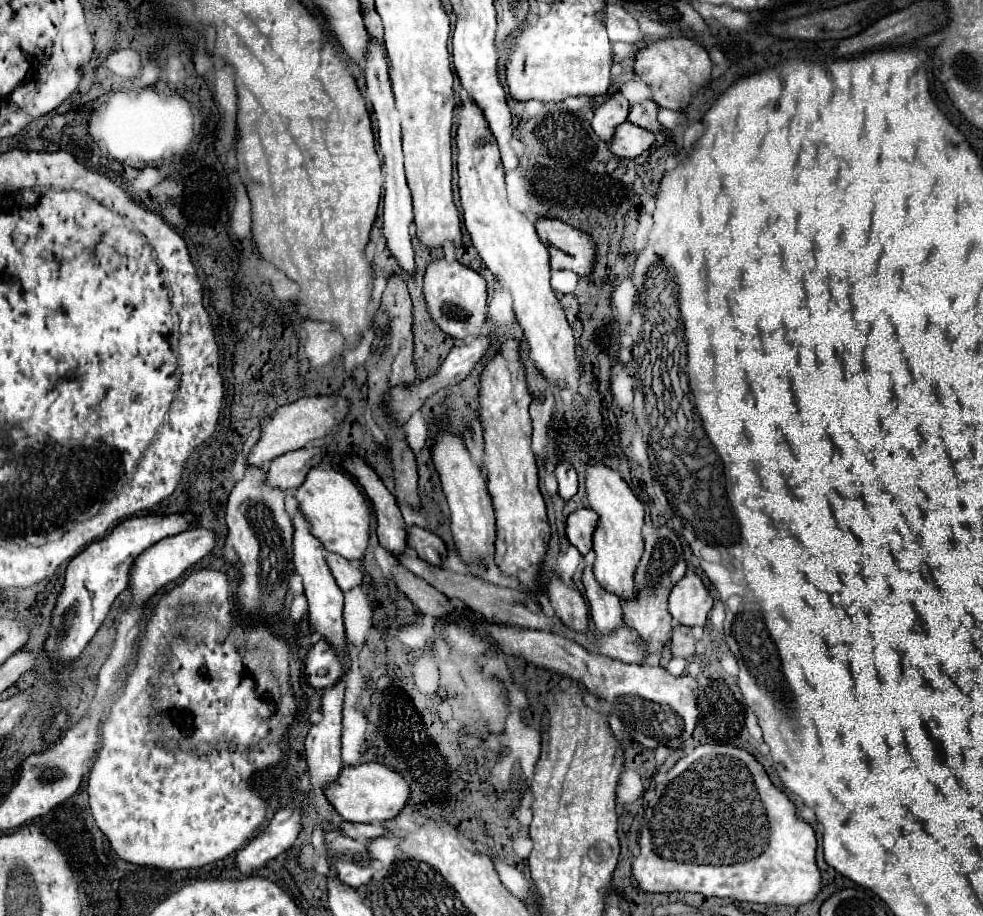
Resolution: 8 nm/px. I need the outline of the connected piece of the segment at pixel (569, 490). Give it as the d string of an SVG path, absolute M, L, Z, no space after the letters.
M558 465L554 469L554 475L556 475L556 481L558 481L558 495L564 501L570 501L576 495L576 491L578 491L576 471L570 465Z

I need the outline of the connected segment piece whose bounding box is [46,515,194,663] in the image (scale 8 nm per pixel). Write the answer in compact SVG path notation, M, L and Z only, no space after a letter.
M166 515L166 517L130 517L124 519L120 525L116 525L112 529L110 535L106 535L100 541L90 543L82 553L78 553L66 569L66 581L64 587L58 595L58 605L52 613L52 629L50 629L50 637L46 639L46 653L52 659L52 663L70 663L74 659L78 659L82 655L82 651L86 649L88 641L94 637L94 633L98 631L98 627L102 625L104 617L110 611L110 605L114 603L114 599L128 587L128 569L132 565L132 559L138 557L144 549L152 547L154 543L158 543L164 537L170 537L174 533L186 531L190 527L190 523L194 521L192 515Z

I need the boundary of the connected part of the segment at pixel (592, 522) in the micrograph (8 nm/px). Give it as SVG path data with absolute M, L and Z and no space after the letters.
M590 509L574 511L566 521L566 537L582 555L586 555L592 549L594 527L596 527L596 515Z

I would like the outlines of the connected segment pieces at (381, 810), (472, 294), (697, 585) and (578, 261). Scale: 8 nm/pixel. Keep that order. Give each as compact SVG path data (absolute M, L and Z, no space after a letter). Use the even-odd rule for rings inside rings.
M362 763L356 767L342 767L338 779L334 783L330 783L328 787L324 787L324 791L326 791L324 795L330 801L330 805L344 819L338 827L340 833L344 833L346 837L352 837L356 841L362 841L362 843L388 835L388 831L380 823L394 819L410 797L408 783L398 773L394 773L392 769L388 769L380 763ZM346 821L352 821L352 823L346 823ZM374 821L378 821L378 823L372 825Z
M434 259L428 263L424 273L424 293L440 293L440 295L424 295L424 299L430 319L444 333L456 339L478 335L486 319L486 281L476 271L468 269L458 261L450 263L446 259Z
M686 573L684 579L676 583L670 593L668 611L670 615L686 627L704 627L708 611L712 609L712 597L708 595L704 583L698 575Z
M538 219L536 231L550 253L552 269L568 269L578 275L590 275L594 261L594 243L592 239L558 221L558 219Z

